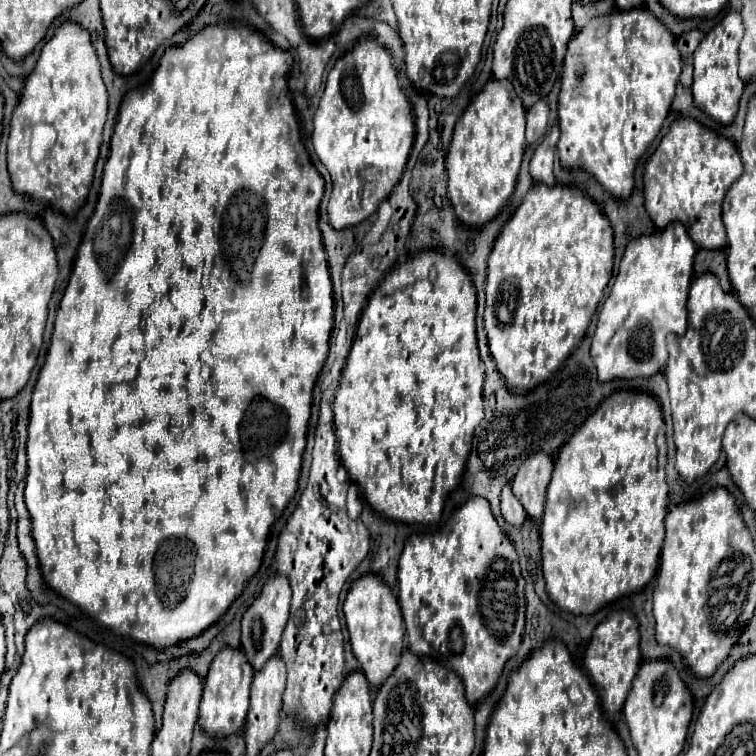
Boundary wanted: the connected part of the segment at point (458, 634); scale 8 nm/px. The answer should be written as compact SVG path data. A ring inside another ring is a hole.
M470 497L448 519L444 531L406 539L398 563L398 603L406 625L408 649L412 653L454 669L466 683L466 699L472 705L494 689L504 663L514 657L520 647L526 601L518 553L494 519L484 497Z

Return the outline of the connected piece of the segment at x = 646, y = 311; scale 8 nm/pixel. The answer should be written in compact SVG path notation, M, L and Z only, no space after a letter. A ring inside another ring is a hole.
M680 221L670 223L666 229L658 229L650 235L640 235L626 245L626 251L620 261L620 269L608 299L604 301L596 331L592 337L590 355L594 359L598 381L610 379L632 379L632 377L650 377L664 369L668 361L666 353L666 335L668 333L686 333L686 297L688 285L692 281L692 261L694 261L696 245L690 235L686 235L686 227Z

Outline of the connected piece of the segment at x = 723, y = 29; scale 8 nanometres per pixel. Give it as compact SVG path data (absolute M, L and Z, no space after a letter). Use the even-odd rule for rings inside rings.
M728 11L724 19L700 41L694 53L694 83L692 95L694 103L708 113L718 123L732 123L734 115L738 113L738 101L742 97L744 81L738 75L738 45L742 39L742 17L738 11Z

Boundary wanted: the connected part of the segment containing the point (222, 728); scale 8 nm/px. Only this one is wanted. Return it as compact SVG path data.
M224 647L212 661L210 671L204 679L204 695L200 701L200 725L208 735L230 735L244 727L248 713L248 695L252 683L252 665L244 661L244 651Z

